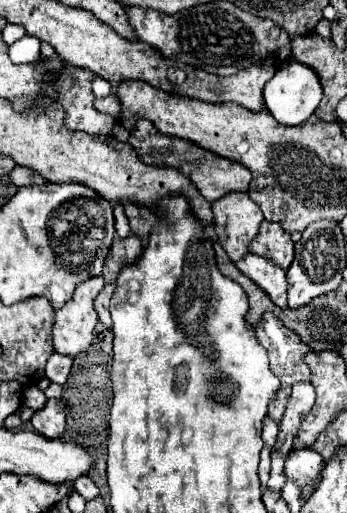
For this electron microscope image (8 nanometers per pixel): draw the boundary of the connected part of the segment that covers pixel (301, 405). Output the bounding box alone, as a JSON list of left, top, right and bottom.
[268,382,314,492]

